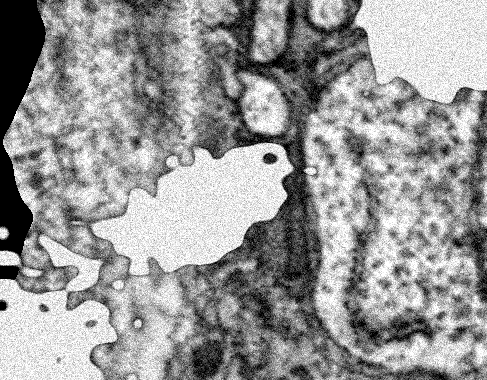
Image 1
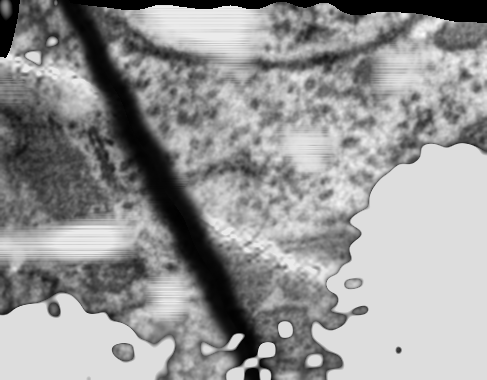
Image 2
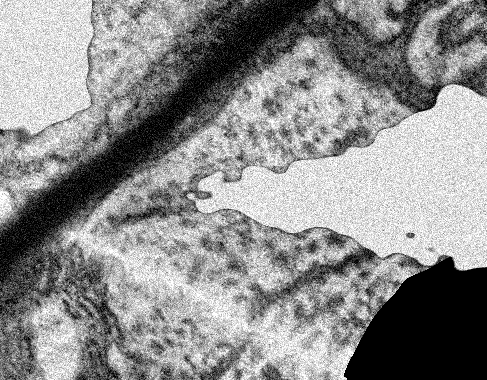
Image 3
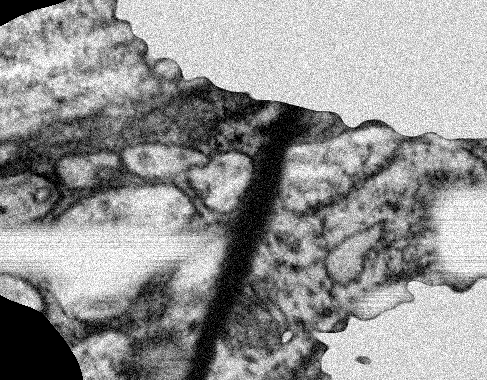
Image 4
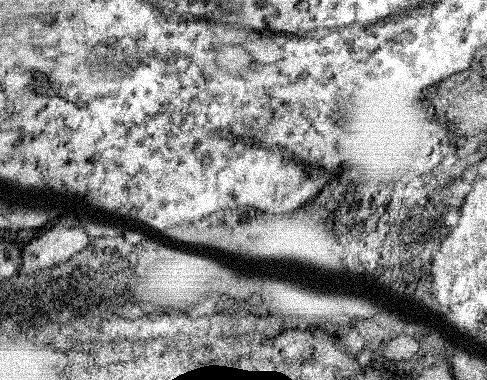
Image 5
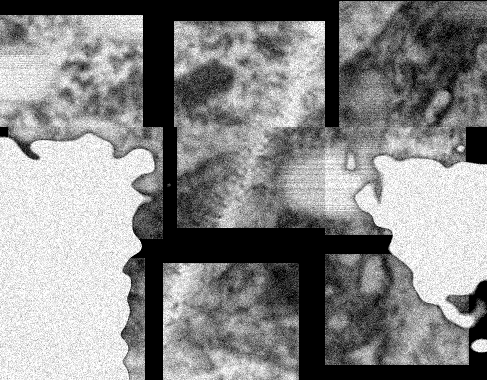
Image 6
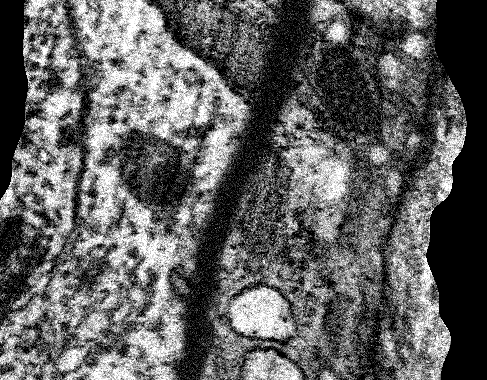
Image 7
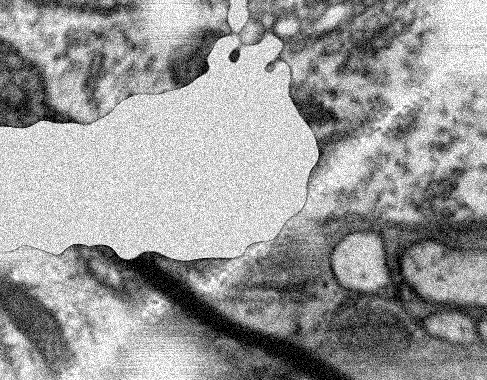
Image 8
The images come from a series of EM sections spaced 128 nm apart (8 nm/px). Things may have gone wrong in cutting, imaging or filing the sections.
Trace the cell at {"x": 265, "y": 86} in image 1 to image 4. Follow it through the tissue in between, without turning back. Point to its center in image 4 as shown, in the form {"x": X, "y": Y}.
{"x": 222, "y": 183}

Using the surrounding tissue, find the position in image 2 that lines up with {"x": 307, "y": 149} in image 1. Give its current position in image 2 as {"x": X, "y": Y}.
{"x": 284, "y": 223}

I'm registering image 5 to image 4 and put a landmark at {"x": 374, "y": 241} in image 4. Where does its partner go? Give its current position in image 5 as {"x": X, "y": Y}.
{"x": 273, "y": 73}

